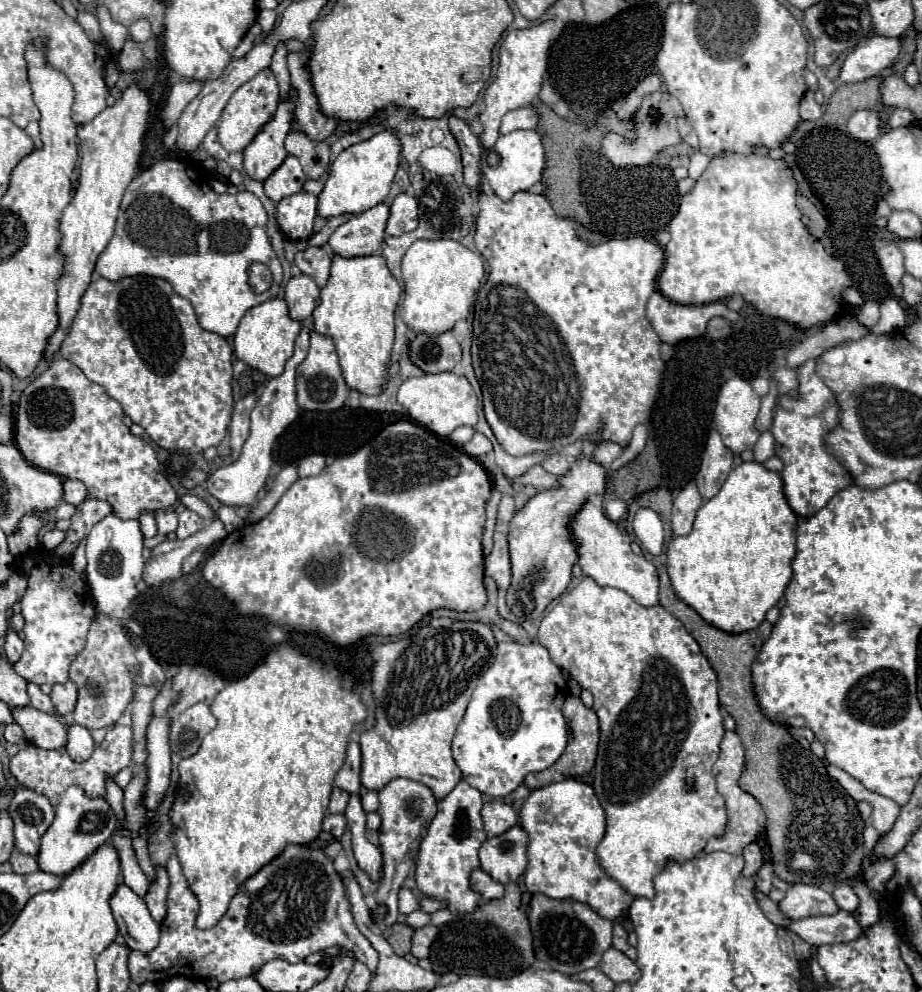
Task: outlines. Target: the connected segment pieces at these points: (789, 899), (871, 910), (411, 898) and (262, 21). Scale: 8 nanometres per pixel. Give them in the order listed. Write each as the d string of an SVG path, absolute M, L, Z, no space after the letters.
M796 883L786 891L786 898L778 904L788 918L808 918L834 914L838 908L823 885Z
M854 880L852 884L852 890L856 892L856 896L860 898L860 906L856 908L856 912L852 912L852 916L858 920L860 926L872 926L876 920L878 920L878 900L872 896L870 888L866 886L864 880Z
M402 888L398 894L398 910L400 910L400 914L410 914L410 912L420 910L418 898L408 888Z
M260 10L256 22L260 24L260 28L264 32L270 32L272 26L274 26L274 22L276 22L276 10Z

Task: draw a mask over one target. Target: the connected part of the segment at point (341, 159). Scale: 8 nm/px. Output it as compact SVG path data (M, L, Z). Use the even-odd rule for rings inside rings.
M394 130L374 134L372 138L340 152L338 158L332 162L324 190L318 196L318 216L332 218L338 214L360 214L380 204L390 192L390 184L400 164L400 152L402 146Z

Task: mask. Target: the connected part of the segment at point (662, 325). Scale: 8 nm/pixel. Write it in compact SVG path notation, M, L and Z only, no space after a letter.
M654 292L650 296L646 316L660 340L666 344L678 344L682 340L702 336L708 320L714 316L722 316L730 322L740 322L740 316L736 312L730 312L724 302L704 306L682 306L670 302L660 292Z

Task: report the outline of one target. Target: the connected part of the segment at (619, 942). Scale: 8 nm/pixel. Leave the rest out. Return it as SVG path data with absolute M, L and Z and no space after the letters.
M614 924L614 940L612 940L612 944L614 944L616 950L624 952L630 960L636 960L636 950L626 942L626 932L624 932L624 928L620 924Z

